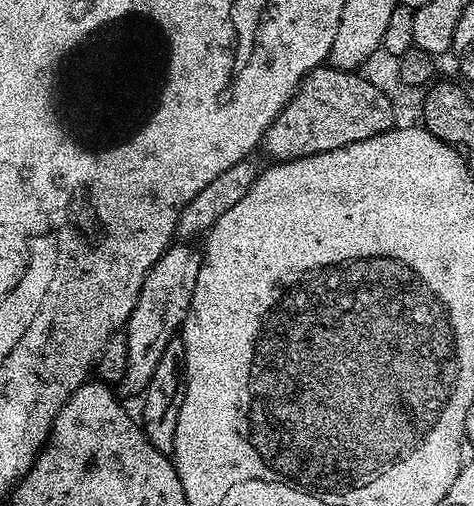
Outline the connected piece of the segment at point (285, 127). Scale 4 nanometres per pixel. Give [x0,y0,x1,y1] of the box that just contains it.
[261,66,396,162]

